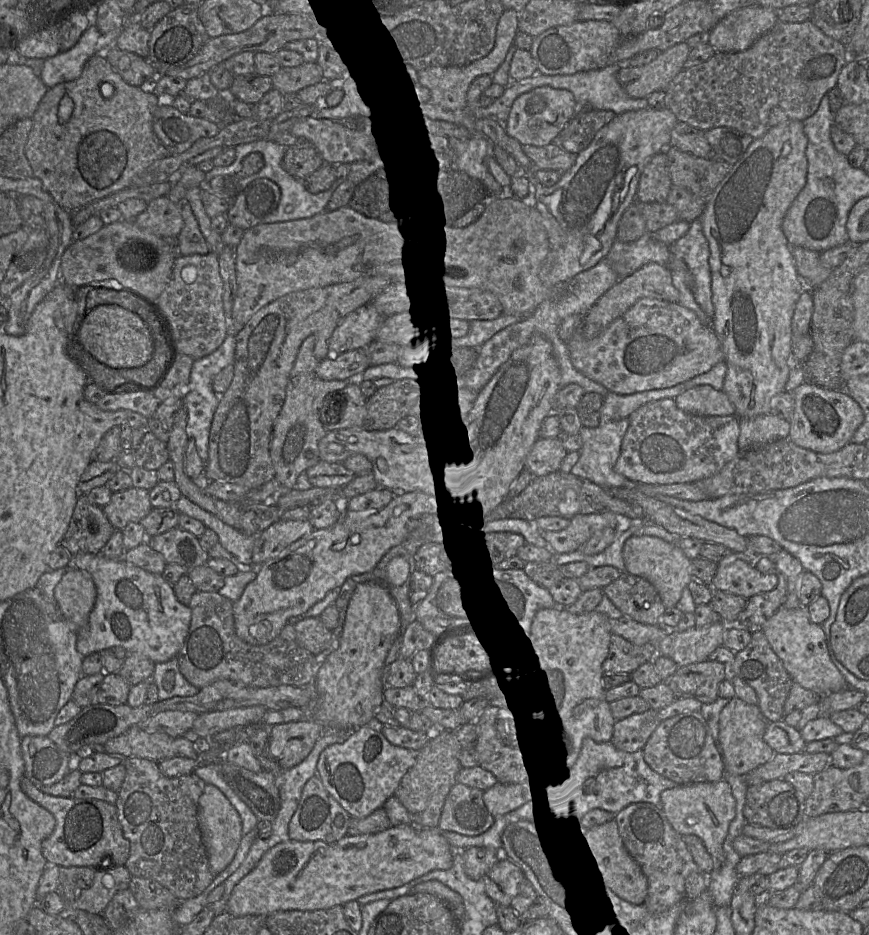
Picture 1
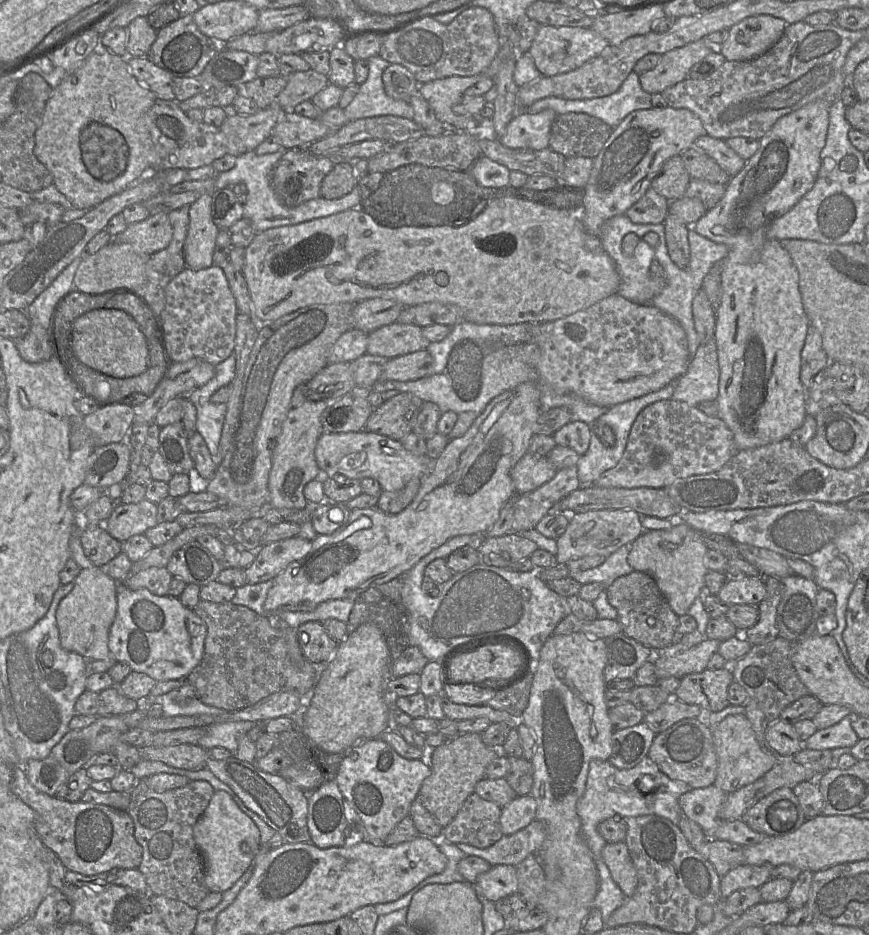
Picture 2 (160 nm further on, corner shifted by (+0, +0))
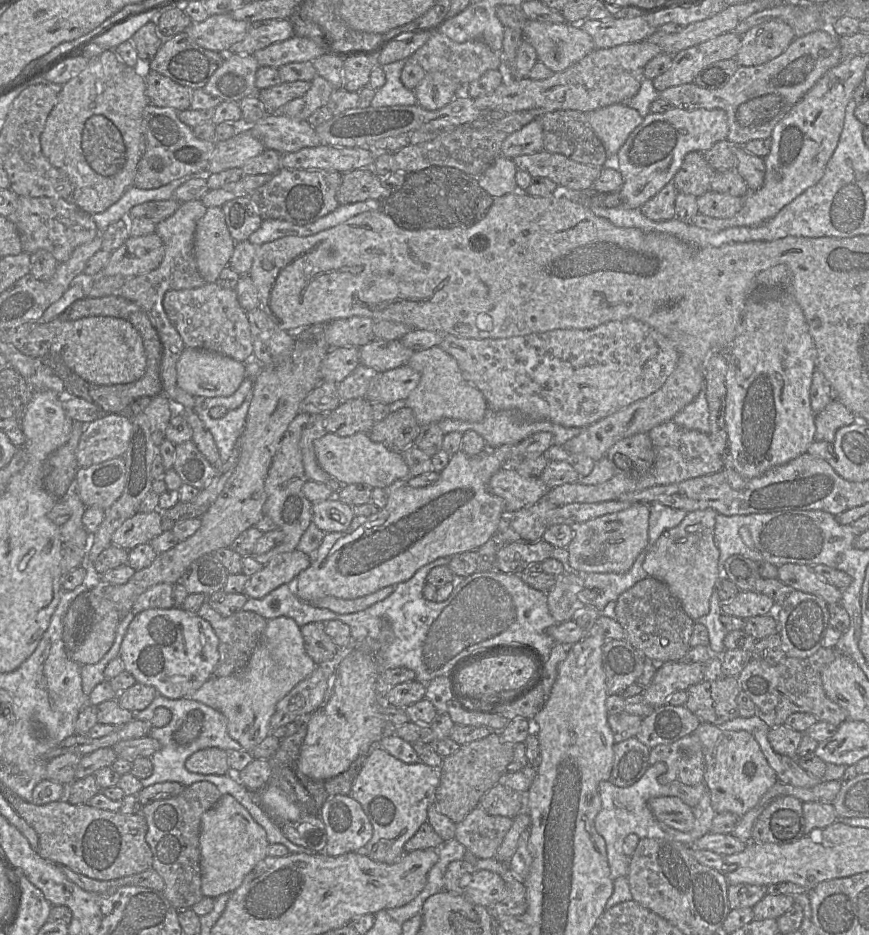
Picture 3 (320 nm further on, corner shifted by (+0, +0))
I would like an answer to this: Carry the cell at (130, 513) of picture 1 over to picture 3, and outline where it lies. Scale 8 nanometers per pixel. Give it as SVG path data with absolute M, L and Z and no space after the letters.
M160 510L148 513L139 511L113 533L112 544L129 551L140 544L150 543L163 532L161 518Z

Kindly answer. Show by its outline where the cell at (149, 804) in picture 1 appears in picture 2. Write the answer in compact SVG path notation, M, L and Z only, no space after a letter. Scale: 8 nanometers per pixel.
M143 780L136 781L129 792L127 813L134 823L134 836L143 849L138 870L145 876L148 893L165 896L197 908L209 890L205 884L204 862L195 843L193 829L209 805L215 790L202 780L185 786L155 792Z

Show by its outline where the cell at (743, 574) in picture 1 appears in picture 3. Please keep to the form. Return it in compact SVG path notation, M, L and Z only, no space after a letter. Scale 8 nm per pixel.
M739 591L732 599L721 601L722 612L747 619L750 617L774 614L777 604L773 598L759 592Z

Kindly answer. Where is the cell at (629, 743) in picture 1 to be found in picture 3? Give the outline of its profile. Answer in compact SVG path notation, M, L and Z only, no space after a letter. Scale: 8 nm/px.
M636 736L615 743L610 782L626 788L635 784L644 775L649 765L650 749Z

